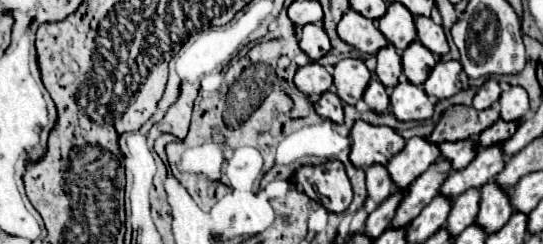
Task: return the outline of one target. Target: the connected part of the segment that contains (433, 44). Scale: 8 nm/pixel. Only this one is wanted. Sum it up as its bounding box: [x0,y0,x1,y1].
[415,16,449,56]

